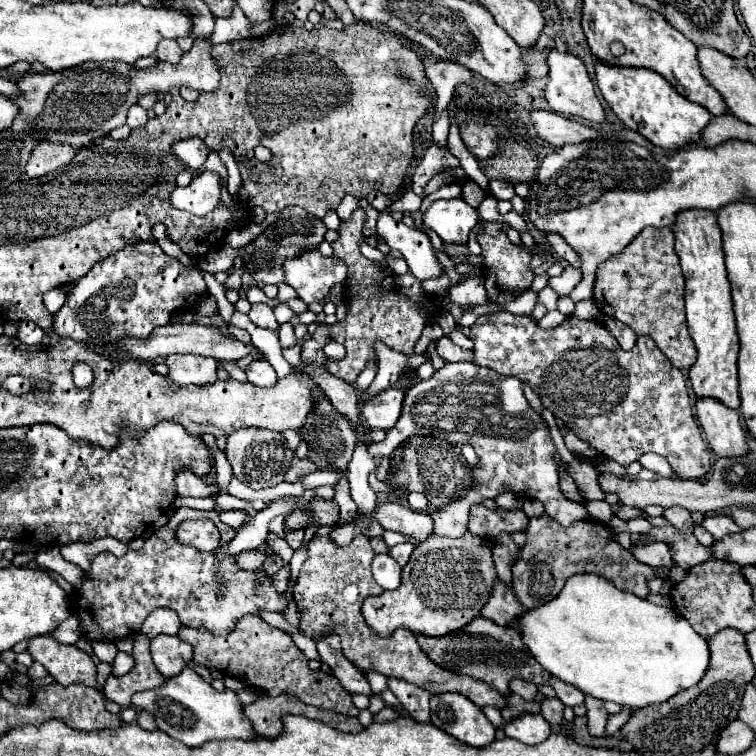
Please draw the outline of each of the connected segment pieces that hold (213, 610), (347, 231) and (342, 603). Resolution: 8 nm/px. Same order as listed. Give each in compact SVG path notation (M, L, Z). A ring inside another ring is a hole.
M178 508L176 514L170 518L170 522L156 530L146 542L142 550L128 550L124 556L116 558L110 552L100 552L92 558L90 570L84 572L82 584L74 594L70 596L70 612L80 622L80 636L94 642L94 640L122 640L136 632L140 632L142 622L154 608L172 608L178 612L180 620L188 628L206 628L210 634L220 636L228 634L236 622L236 618L242 618L244 614L258 614L258 610L270 610L270 612L282 612L286 608L286 600L282 594L278 594L270 578L264 578L262 584L256 584L254 574L240 570L234 566L234 558L226 558L220 568L214 566L214 552L200 552L194 546L182 544L176 538L176 528L186 518L212 518L216 526L226 526L220 522L220 518L214 512L202 512L202 510L190 510L190 508Z
M356 208L354 214L348 220L340 222L338 228L338 240L332 242L332 258L342 262L348 268L348 276L346 276L346 318L342 322L336 324L320 324L314 332L312 338L308 338L302 344L302 362L304 364L320 364L336 378L346 380L348 384L354 384L356 376L370 366L370 360L376 358L376 350L374 350L374 342L384 342L386 346L390 346L396 352L402 352L406 356L414 354L414 344L418 342L424 326L436 316L438 310L442 310L440 298L432 296L432 294L424 294L424 302L414 302L412 298L408 298L406 294L402 294L394 282L394 272L390 268L382 268L378 262L368 260L362 256L360 252L360 244L364 242L364 228L366 222L366 212L364 208ZM330 342L342 342L346 346L346 358L342 360L332 360L324 356L324 346Z
M360 534L356 536L348 546L336 546L330 536L314 536L310 540L308 558L302 564L300 580L296 584L294 600L300 608L300 626L298 630L316 640L330 634L340 636L342 640L342 652L344 656L362 672L380 672L388 678L400 678L406 682L412 682L416 686L422 686L430 694L444 694L444 692L458 692L472 700L476 706L496 706L502 708L506 700L496 694L488 684L476 682L474 678L464 678L458 674L452 674L440 666L436 666L418 646L414 634L410 630L396 630L392 638L380 638L372 634L370 626L364 622L360 606L364 598L376 596L382 592L382 588L376 584L370 572L370 562L374 558L374 550L370 546L370 538Z

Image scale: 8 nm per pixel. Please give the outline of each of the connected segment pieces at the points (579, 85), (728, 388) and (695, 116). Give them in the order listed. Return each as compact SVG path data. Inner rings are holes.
M556 48L550 50L548 54L548 86L546 86L546 102L556 114L568 114L568 116L578 116L590 122L604 122L604 110L602 104L594 92L592 80L586 72L586 66L580 58L568 54L568 52L558 52Z
M682 210L676 214L672 226L676 236L676 254L686 278L686 322L690 336L698 350L698 360L692 364L688 378L696 396L712 396L724 402L728 408L740 406L738 396L738 334L732 312L730 282L724 266L722 234L716 224L716 214L712 210Z
M596 60L596 82L604 100L626 128L642 134L654 146L666 150L696 142L712 118L706 108L684 98L662 74L648 68L622 68Z

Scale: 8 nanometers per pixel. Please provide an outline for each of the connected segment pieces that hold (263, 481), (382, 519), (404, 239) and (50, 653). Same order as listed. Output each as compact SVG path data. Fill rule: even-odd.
M254 426L236 430L234 434L230 434L224 452L234 470L234 476L242 484L246 484L254 490L270 488L270 486L276 486L278 482L282 482L284 474L292 466L292 458L294 458L292 448L288 448L286 438L280 432L272 432L266 428L254 428Z
M386 502L376 506L372 518L376 518L384 530L400 532L414 538L416 542L424 542L434 532L434 522L428 512L414 512L398 502Z
M390 210L380 212L376 232L390 248L396 248L402 252L410 272L418 280L436 278L444 272L444 268L436 260L436 254L428 236L418 228L408 228L404 222L398 222Z
M36 636L28 644L28 652L48 670L50 676L54 676L58 684L84 684L98 688L96 664L76 646L62 644L52 636Z

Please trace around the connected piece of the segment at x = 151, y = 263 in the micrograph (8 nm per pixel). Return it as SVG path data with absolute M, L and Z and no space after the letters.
M136 242L132 246L126 246L124 250L118 250L118 254L112 254L102 262L96 262L96 266L74 284L74 288L66 296L64 306L54 314L52 328L62 338L72 338L78 342L86 340L94 342L96 346L112 344L116 342L116 338L124 336L148 338L148 334L156 326L164 326L170 320L172 312L182 308L192 310L196 306L198 296L204 292L206 282L196 268L188 268L178 258L168 256L156 242Z

